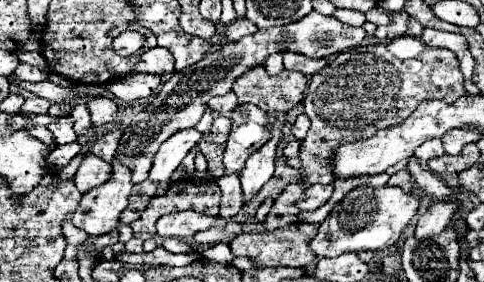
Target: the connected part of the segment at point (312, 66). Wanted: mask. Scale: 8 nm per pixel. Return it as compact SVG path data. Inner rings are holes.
M284 52L282 56L284 56L286 70L296 70L296 72L302 72L306 76L312 76L326 66L326 60L310 60L310 58L306 58L302 54L294 54L294 52Z

